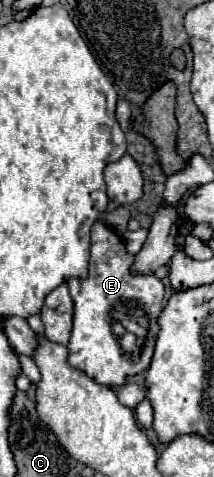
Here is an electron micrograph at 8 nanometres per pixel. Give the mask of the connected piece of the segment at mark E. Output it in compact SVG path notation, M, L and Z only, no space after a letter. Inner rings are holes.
M95 221L91 227L89 275L85 279L67 281L71 299L75 303L73 333L67 345L67 351L69 351L67 363L105 387L121 387L125 385L127 377L145 371L151 363L157 333L159 333L157 317L163 309L163 283L155 275L131 275L129 273L131 263L133 263L133 255L125 251L123 239L117 233L113 233L103 221Z

